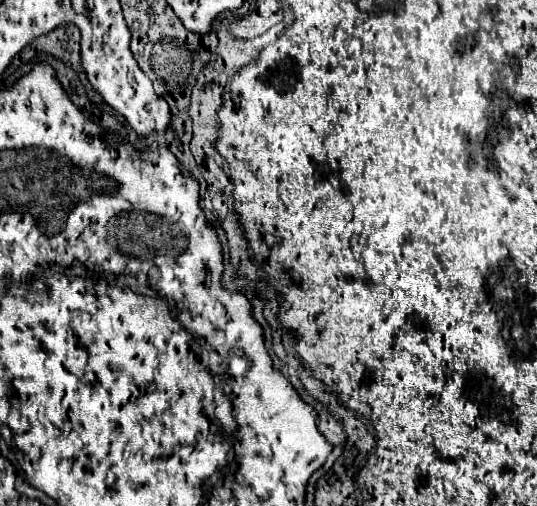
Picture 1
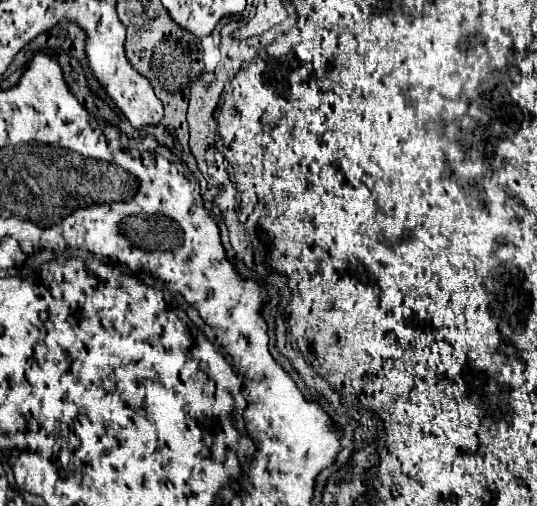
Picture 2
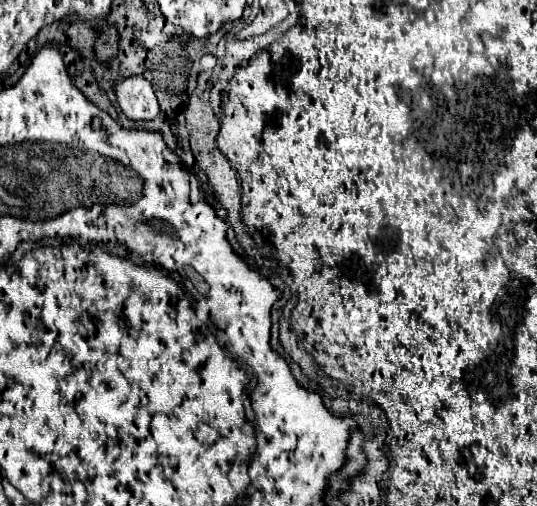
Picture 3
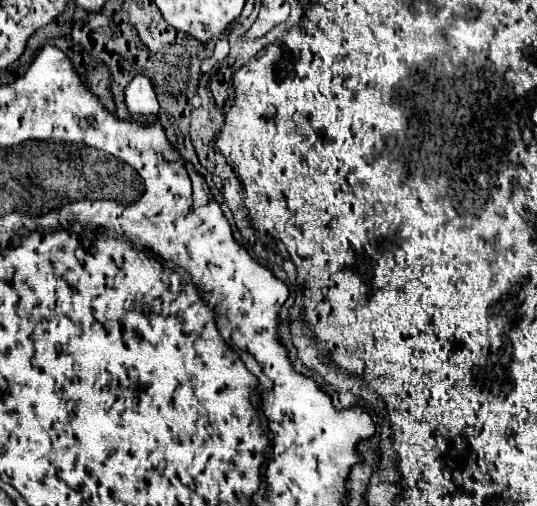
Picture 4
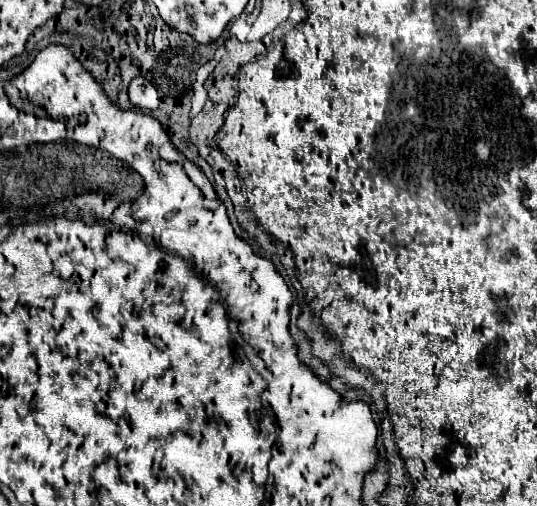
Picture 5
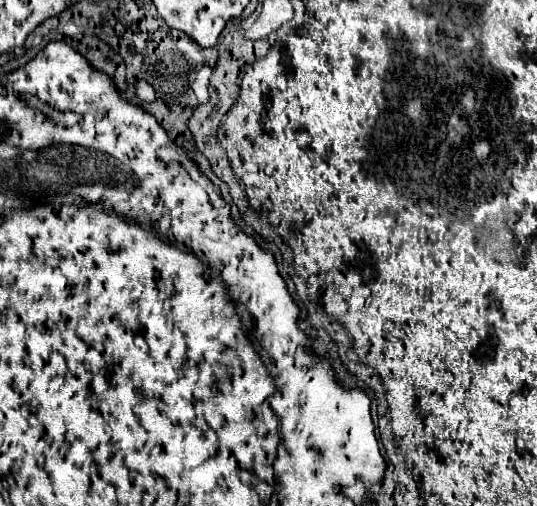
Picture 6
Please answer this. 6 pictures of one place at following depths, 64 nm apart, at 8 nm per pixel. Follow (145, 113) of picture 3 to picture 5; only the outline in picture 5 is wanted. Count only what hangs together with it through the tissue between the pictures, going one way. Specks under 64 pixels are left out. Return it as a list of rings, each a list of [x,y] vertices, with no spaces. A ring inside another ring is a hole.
[[[142,76],[132,80],[128,94],[130,94],[130,100],[136,108],[142,108],[142,110],[156,110],[158,108],[156,88]]]

